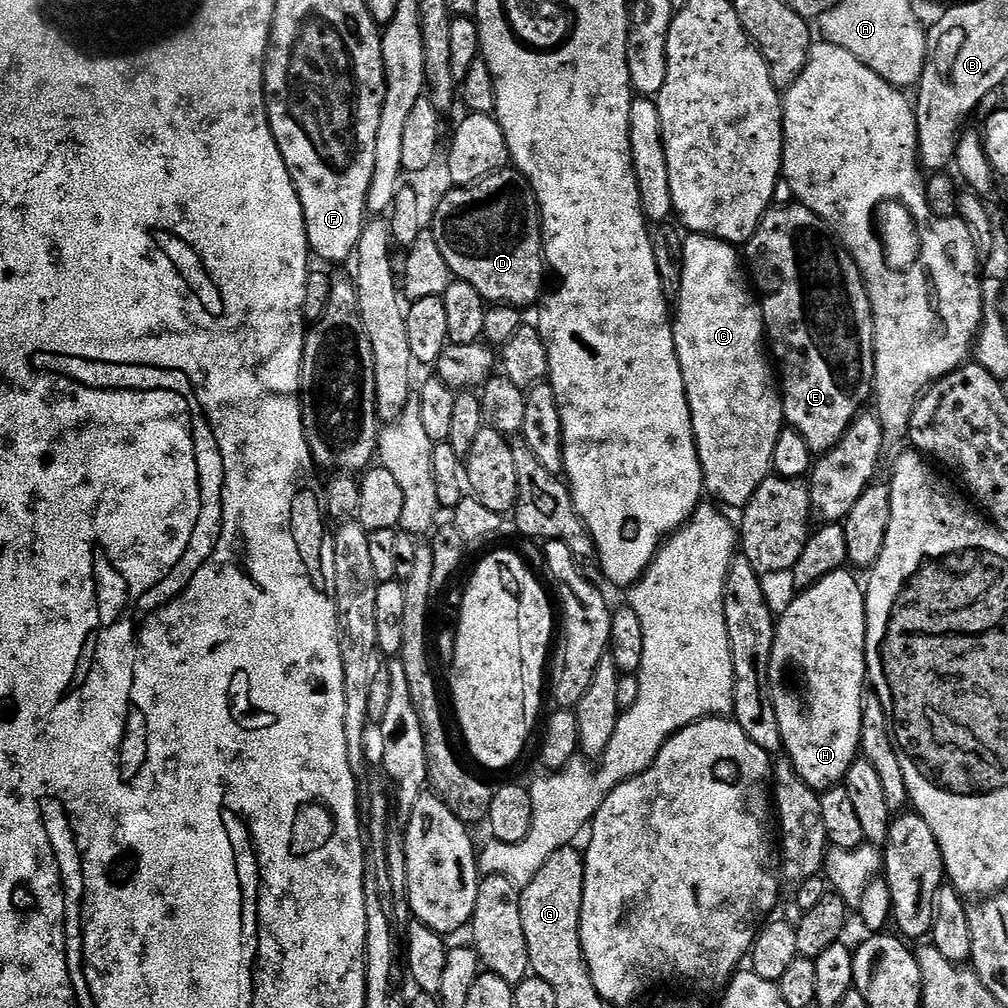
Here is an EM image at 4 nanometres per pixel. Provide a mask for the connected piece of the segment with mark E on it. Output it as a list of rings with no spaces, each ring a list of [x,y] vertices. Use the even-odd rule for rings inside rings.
[[[799,202],[793,203],[793,205],[793,208],[779,208],[779,206],[776,206],[764,213],[764,218],[760,221],[758,230],[746,245],[746,251],[748,251],[748,256],[746,252],[746,268],[750,273],[751,283],[758,293],[760,306],[764,309],[766,340],[770,345],[771,355],[778,365],[778,376],[782,381],[784,418],[787,427],[792,428],[798,434],[802,434],[802,438],[806,438],[806,444],[810,446],[813,454],[825,454],[839,446],[840,440],[848,433],[853,421],[861,415],[862,409],[860,407],[867,400],[869,402],[870,397],[873,395],[876,352],[872,349],[872,345],[876,341],[876,331],[872,325],[872,307],[870,306],[870,298],[864,285],[864,279],[860,273],[860,267],[852,261],[852,255],[840,243],[822,217],[814,214]]]

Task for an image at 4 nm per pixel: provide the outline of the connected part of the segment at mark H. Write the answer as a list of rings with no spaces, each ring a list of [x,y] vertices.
[[[841,570],[824,576],[818,583],[799,593],[800,597],[789,606],[784,612],[784,617],[779,617],[776,625],[776,637],[774,638],[774,650],[772,657],[768,659],[768,682],[770,685],[770,695],[772,705],[778,714],[778,726],[780,727],[780,739],[782,748],[785,748],[787,759],[792,761],[796,767],[796,773],[800,775],[806,783],[817,790],[827,790],[837,787],[845,779],[851,766],[861,755],[860,735],[862,734],[862,708],[864,706],[864,694],[866,691],[866,681],[868,678],[868,663],[866,662],[866,606],[864,598],[865,589],[851,576],[853,573],[848,570]]]

